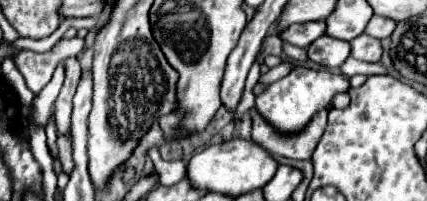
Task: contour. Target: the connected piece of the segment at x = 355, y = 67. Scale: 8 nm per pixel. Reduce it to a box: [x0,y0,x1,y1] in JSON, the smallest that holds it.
[339,56,387,78]

